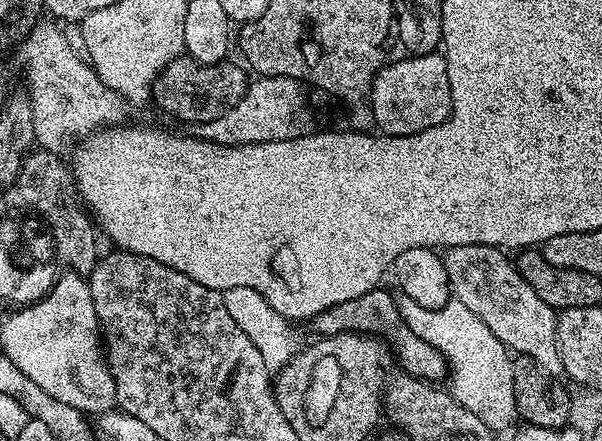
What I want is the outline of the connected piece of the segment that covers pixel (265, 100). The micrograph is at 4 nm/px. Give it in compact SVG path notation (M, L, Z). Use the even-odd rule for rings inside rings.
M284 75L261 76L248 85L244 97L231 110L226 110L210 123L193 125L193 135L217 144L262 144L264 141L284 141L310 136L318 124L308 106L305 85Z

